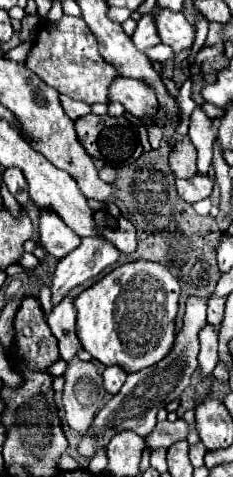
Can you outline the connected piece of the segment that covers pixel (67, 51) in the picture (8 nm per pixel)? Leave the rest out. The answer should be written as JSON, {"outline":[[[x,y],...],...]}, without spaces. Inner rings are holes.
{"outline":[[[63,16],[59,22],[41,22],[25,66],[59,94],[87,104],[109,102],[109,86],[119,76],[119,72],[99,56],[95,36],[87,28],[85,20],[73,16]]]}

